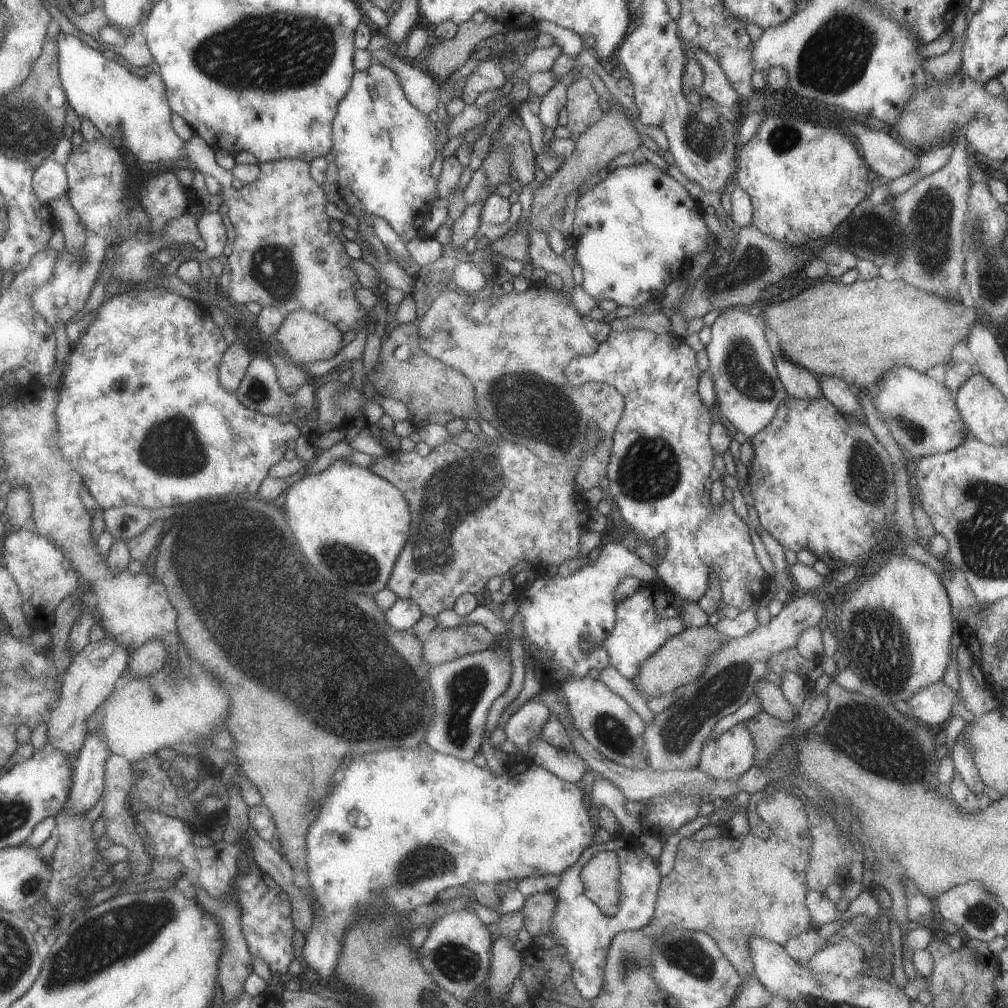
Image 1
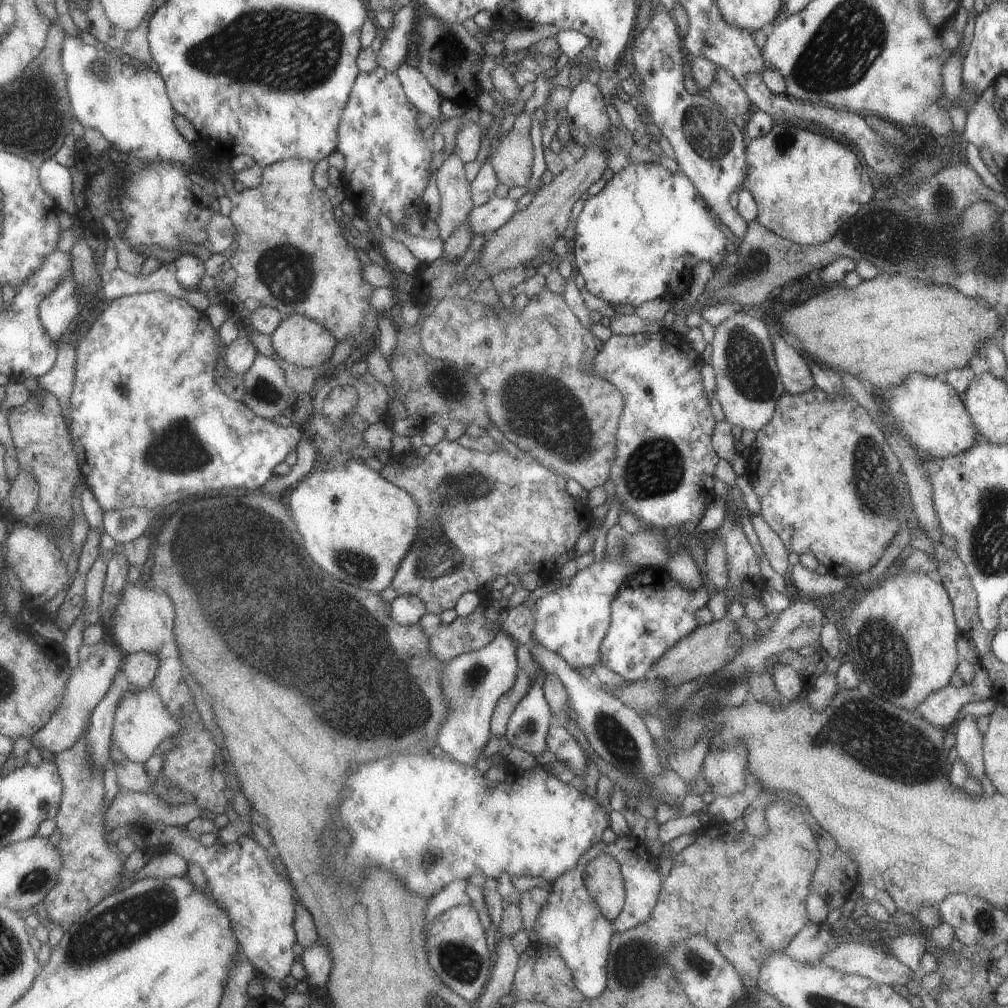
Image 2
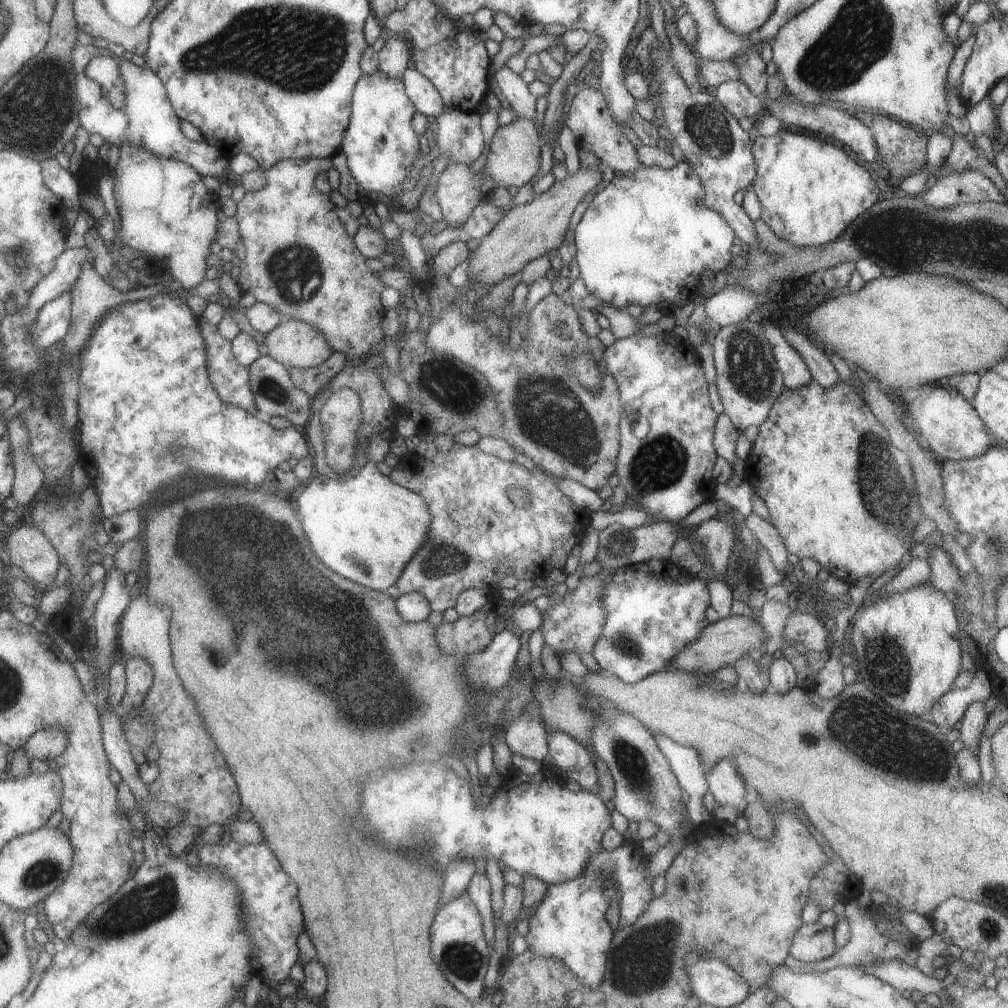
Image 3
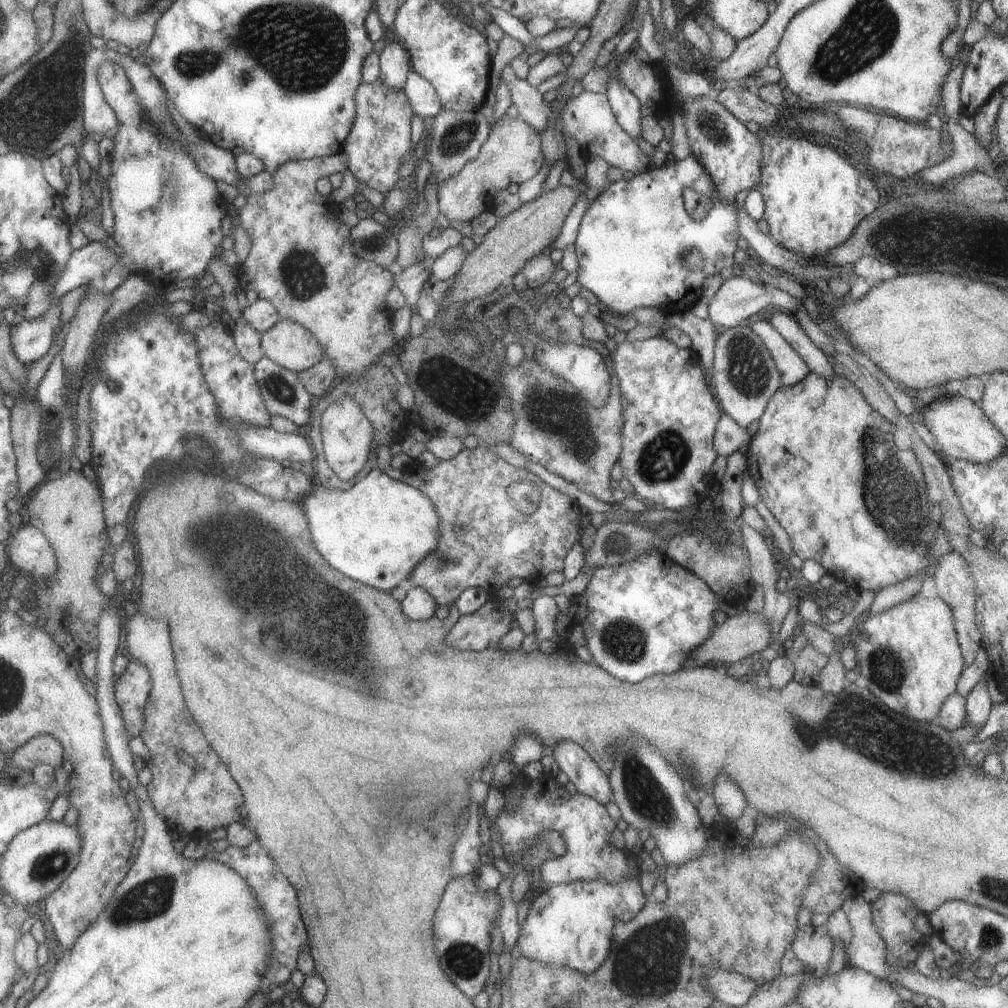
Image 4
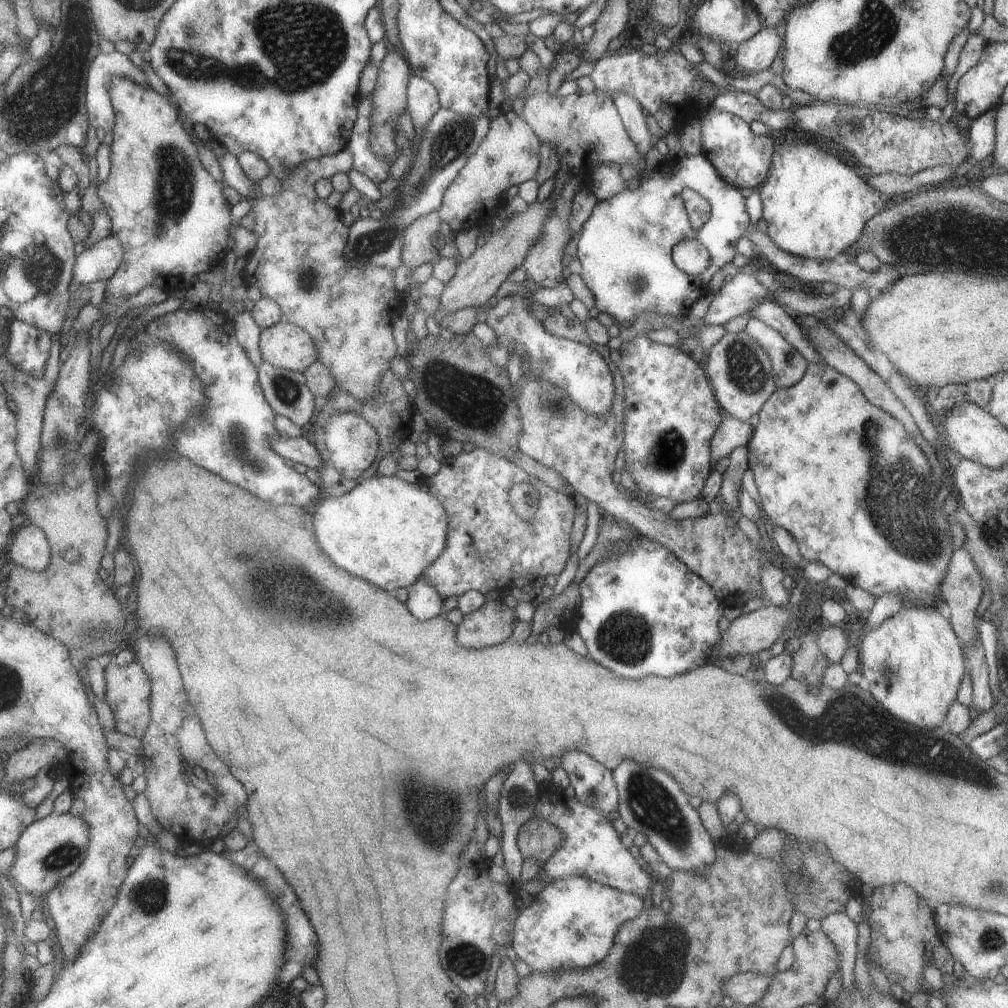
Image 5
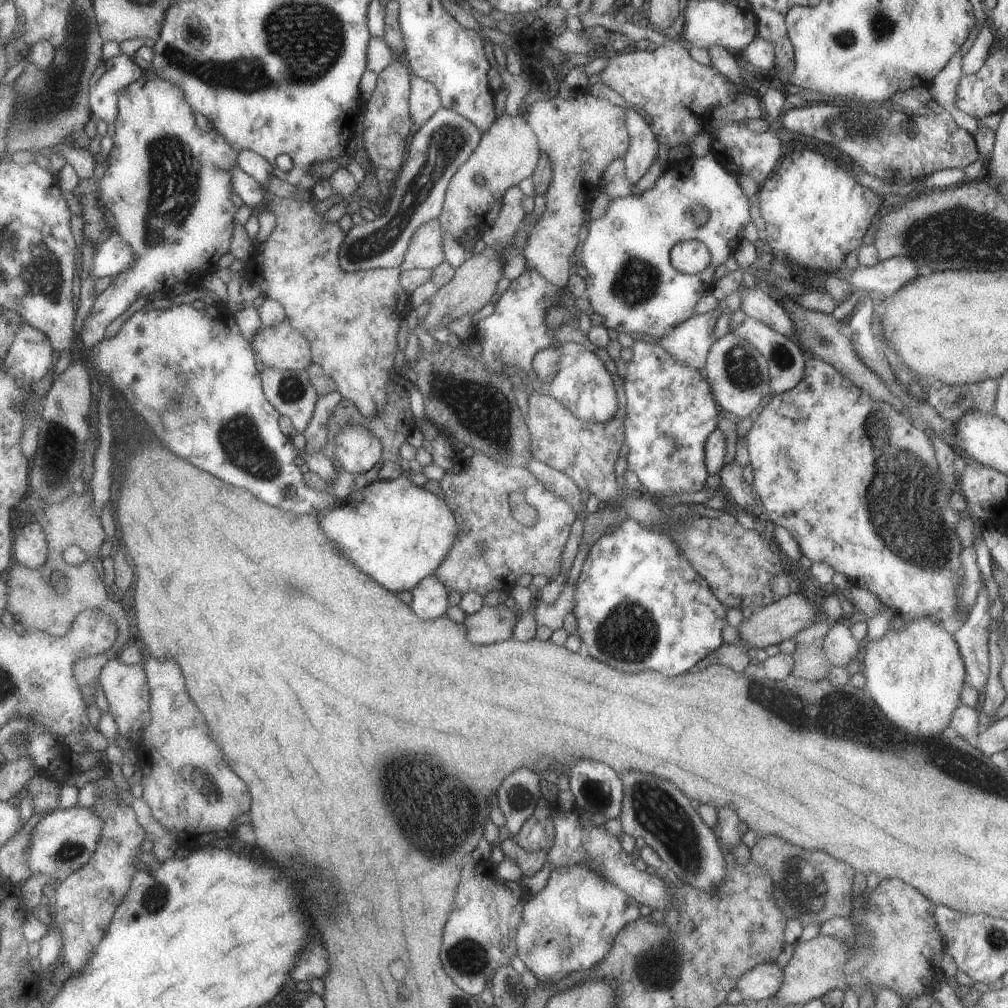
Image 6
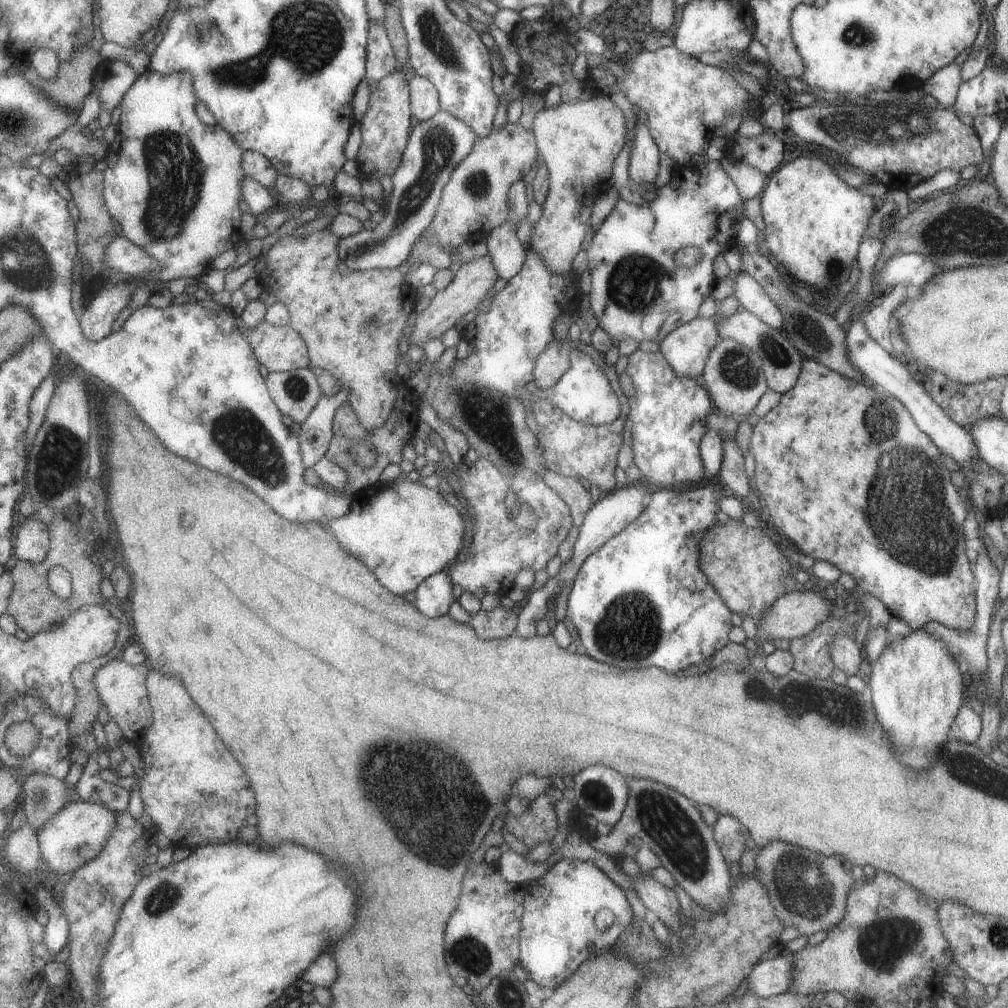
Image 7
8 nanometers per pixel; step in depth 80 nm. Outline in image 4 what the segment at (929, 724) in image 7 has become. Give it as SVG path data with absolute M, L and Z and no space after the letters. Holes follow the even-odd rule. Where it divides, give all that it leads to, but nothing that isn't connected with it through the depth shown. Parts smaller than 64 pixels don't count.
M911 596L880 613L869 614L858 630L859 634L853 636L853 648L857 652L857 674L861 676L863 685L895 714L917 722L937 723L943 700L956 692L956 683L966 666L953 629L953 614L949 606L937 596L933 599Z

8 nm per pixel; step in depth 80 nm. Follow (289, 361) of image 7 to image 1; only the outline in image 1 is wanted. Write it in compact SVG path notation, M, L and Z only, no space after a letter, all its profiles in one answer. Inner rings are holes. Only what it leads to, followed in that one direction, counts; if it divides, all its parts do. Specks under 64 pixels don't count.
M304 309L288 315L285 324L276 333L276 340L281 350L297 364L329 360L337 356L345 346L345 334L335 322L329 322L327 318L323 318L317 312L310 312Z

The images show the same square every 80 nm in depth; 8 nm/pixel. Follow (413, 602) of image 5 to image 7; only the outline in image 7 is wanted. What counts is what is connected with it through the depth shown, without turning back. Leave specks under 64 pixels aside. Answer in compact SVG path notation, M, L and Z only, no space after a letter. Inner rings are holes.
M441 571L424 580L415 590L414 607L419 614L427 618L447 615L450 604L454 602L452 585L450 576Z

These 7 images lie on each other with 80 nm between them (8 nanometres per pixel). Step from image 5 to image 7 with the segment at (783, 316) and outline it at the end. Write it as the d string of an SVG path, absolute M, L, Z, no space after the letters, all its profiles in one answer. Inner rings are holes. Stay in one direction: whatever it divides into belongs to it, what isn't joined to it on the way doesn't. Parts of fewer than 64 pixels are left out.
M742 270L731 271L728 277L733 280L733 296L739 302L739 306L742 306L743 310L747 310L753 316L757 316L769 328L781 330L783 316L777 310L777 306L769 300L769 296L765 294L763 288Z

